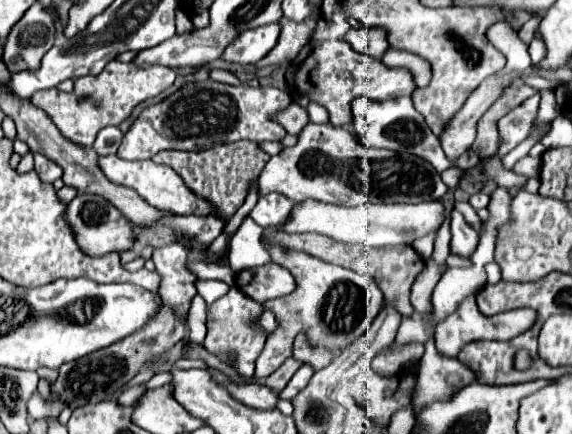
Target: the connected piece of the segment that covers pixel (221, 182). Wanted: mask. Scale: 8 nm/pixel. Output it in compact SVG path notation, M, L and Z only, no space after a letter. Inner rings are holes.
M240 140L234 144L220 144L220 146L208 148L208 150L200 150L200 152L164 150L164 152L158 152L152 160L156 164L166 164L166 166L174 168L180 174L180 178L186 182L186 186L192 188L192 192L196 192L198 196L212 202L218 208L218 214L230 218L244 204L248 186L258 180L264 164L270 160L270 156L266 152L262 152L256 146L256 142Z

